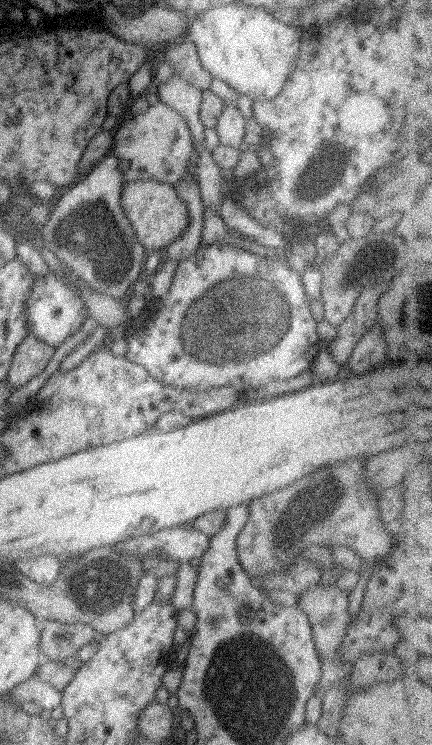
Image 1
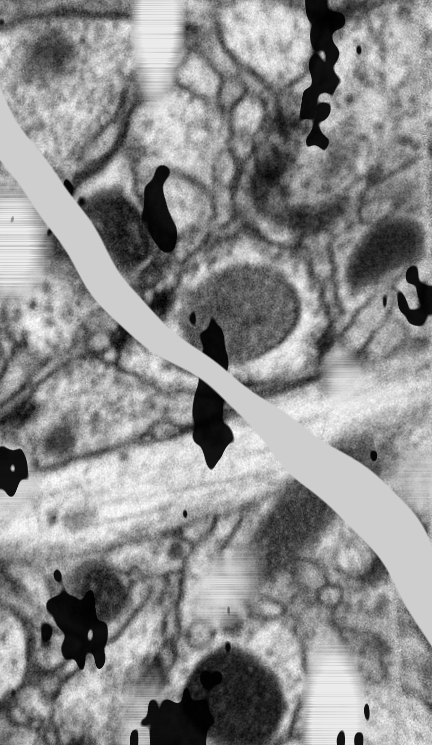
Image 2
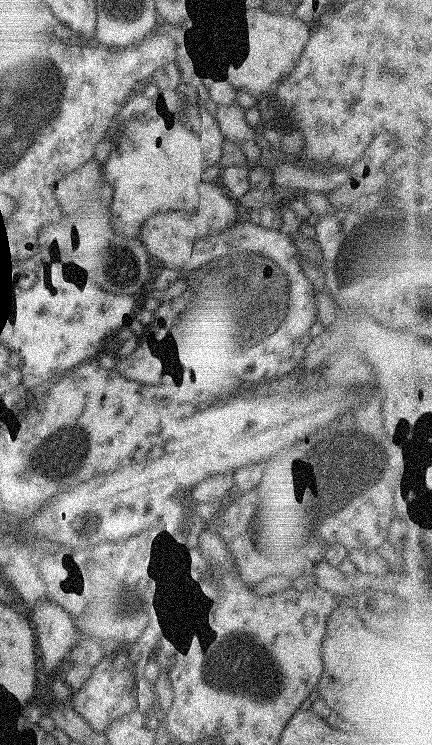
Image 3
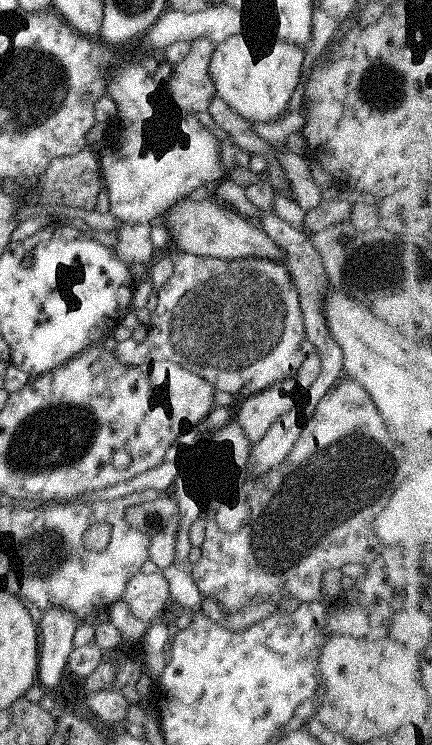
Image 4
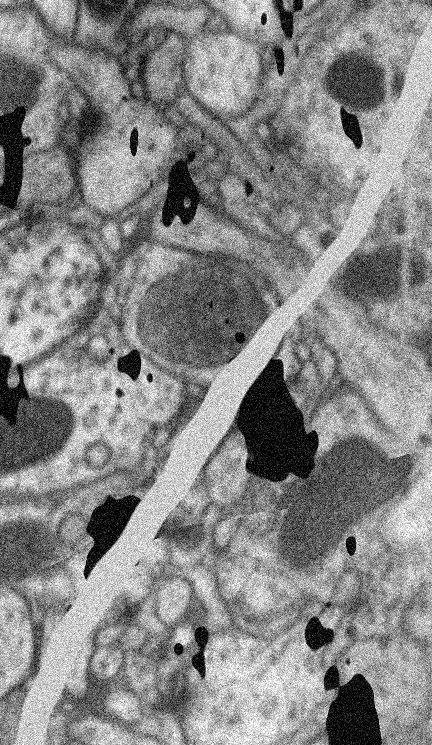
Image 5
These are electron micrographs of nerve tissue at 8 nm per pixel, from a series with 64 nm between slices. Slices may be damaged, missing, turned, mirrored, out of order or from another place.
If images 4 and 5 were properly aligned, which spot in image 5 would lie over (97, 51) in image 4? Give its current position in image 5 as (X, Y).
(72, 47)

